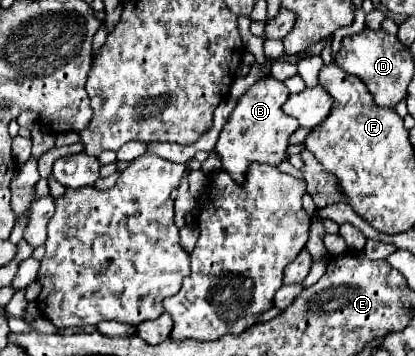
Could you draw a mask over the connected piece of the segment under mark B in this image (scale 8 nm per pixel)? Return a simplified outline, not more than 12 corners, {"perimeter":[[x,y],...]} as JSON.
{"perimeter":[[259,79],[215,145],[241,181],[251,161],[279,165],[299,127],[283,81]]}

